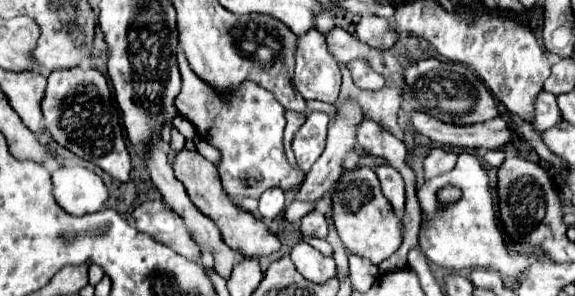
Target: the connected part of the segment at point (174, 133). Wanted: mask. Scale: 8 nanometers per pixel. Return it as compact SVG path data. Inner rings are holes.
M173 127L171 130L171 143L169 145L170 149L167 153L168 162L171 165L174 161L174 156L176 156L176 154L183 149L185 142L186 139L184 138L184 136L177 130L176 127Z

